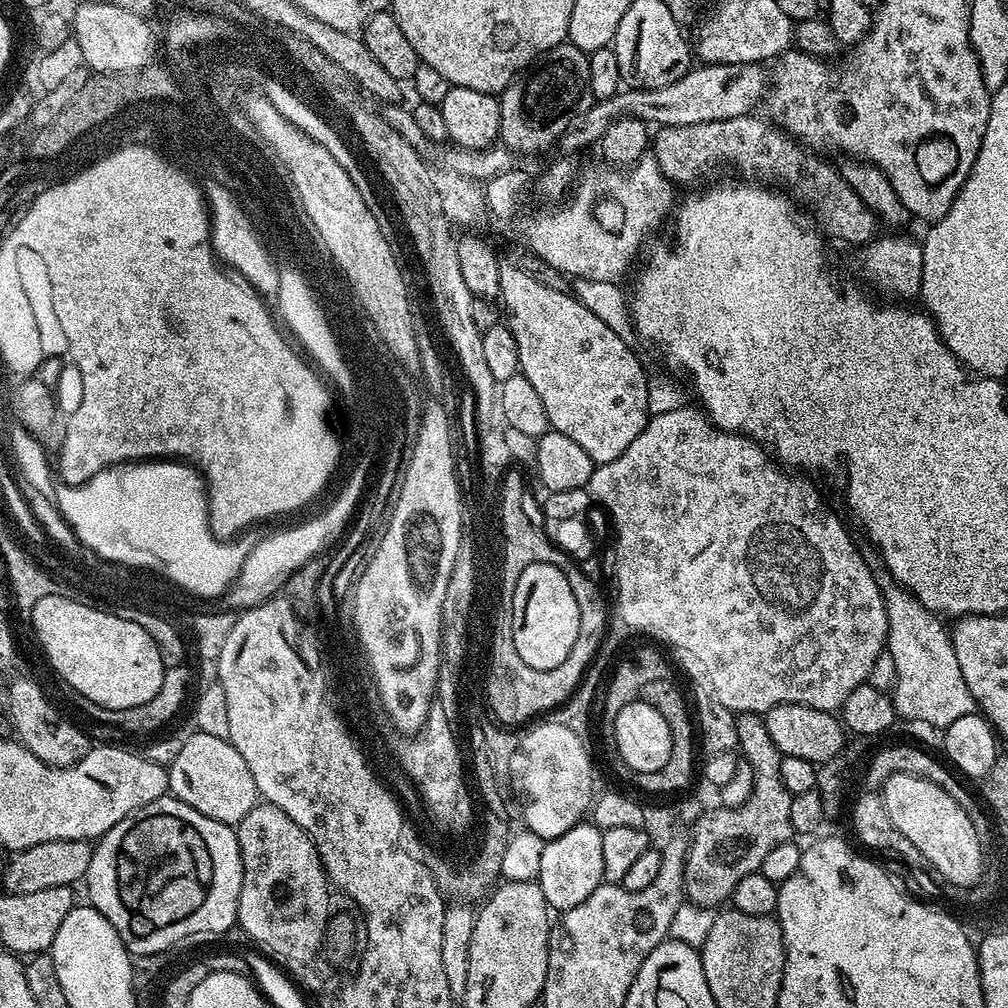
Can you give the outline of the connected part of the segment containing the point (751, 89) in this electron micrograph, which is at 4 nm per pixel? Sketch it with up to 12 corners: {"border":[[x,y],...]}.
{"border":[[702,64],[668,86],[595,101],[560,135],[561,153],[599,143],[618,118],[657,127],[751,113],[756,64]]}

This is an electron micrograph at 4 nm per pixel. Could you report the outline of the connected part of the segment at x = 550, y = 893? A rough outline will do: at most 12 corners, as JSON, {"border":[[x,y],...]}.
{"border":[[581,822],[545,843],[538,883],[563,914],[599,884],[602,831]]}

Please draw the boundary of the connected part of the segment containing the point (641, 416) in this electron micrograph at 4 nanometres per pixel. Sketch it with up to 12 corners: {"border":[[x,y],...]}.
{"border":[[510,262],[498,300],[551,431],[595,465],[650,419],[633,345]]}

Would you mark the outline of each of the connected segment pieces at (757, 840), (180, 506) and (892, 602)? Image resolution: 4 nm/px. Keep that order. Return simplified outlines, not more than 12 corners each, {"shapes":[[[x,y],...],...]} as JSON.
{"shapes":[[[737,715],[754,773],[742,806],[705,812],[684,858],[691,903],[715,909],[794,834],[780,751]],[[191,456],[120,458],[54,499],[88,550],[223,597],[266,514],[228,536]],[[889,572],[897,713],[943,730],[976,712],[949,629]]]}

